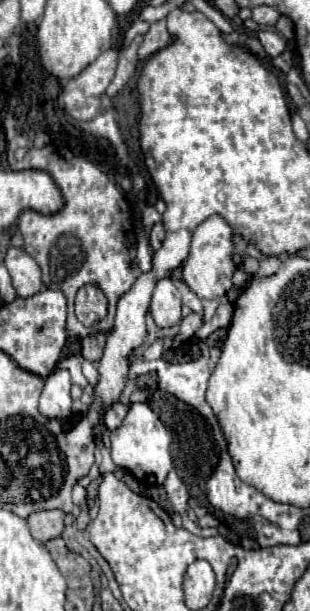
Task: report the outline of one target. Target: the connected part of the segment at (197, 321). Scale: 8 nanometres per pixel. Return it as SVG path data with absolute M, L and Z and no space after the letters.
M188 315L181 321L181 331L179 331L179 335L175 337L175 347L179 345L179 343L183 343L183 341L187 341L191 335L195 335L197 333L197 329L203 325L203 319L200 316Z

